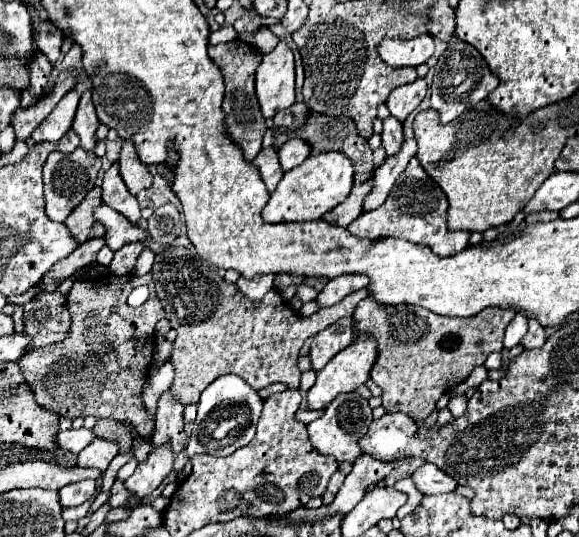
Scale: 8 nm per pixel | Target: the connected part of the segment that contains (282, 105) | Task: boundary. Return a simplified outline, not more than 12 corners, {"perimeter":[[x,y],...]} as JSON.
{"perimeter":[[293,51],[263,55],[255,91],[263,117],[295,103]]}

